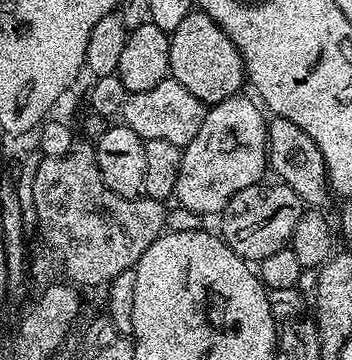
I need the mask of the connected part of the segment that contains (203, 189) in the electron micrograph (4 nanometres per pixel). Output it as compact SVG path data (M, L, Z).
M242 93L213 104L205 112L194 140L181 152L174 197L183 210L199 216L221 214L234 193L265 178L268 128L267 118L261 112L261 106Z

